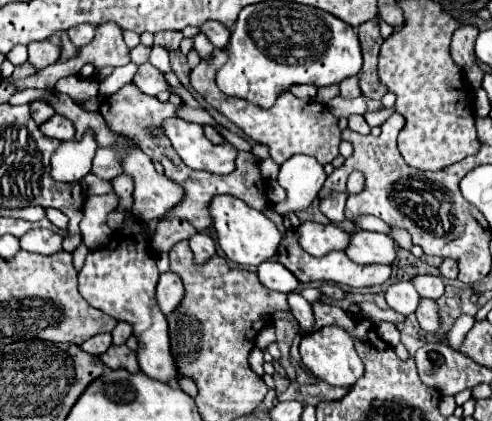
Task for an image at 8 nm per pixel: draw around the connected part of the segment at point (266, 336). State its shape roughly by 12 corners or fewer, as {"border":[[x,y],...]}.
{"border":[[268,326],[258,334],[256,346],[266,352],[276,342],[274,328]]}

